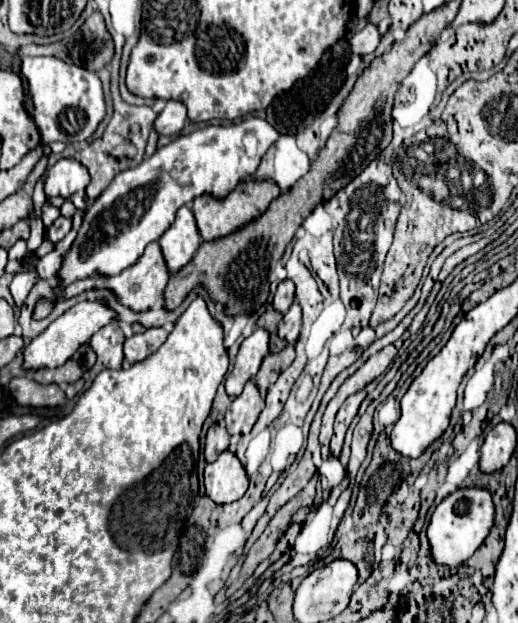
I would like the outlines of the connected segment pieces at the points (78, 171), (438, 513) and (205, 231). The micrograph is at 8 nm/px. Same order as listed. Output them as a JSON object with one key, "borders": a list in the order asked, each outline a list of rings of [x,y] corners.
{"borders":[[[[60,159],[46,169],[44,193],[46,197],[64,197],[68,199],[76,191],[84,191],[88,185],[88,169],[76,159]]],[[[464,487],[450,493],[432,513],[428,525],[428,541],[432,547],[432,559],[440,565],[456,567],[470,559],[482,545],[494,525],[494,503],[492,493],[484,487]]],[[[250,179],[242,181],[224,201],[216,201],[210,195],[202,195],[194,201],[194,217],[196,217],[196,225],[198,231],[202,235],[204,241],[212,241],[212,239],[222,239],[224,235],[230,235],[234,231],[238,231],[240,227],[252,223],[254,219],[258,219],[268,205],[272,203],[272,199],[276,199],[280,195],[280,189],[276,183],[272,181],[262,181],[262,183],[254,183]]]]}

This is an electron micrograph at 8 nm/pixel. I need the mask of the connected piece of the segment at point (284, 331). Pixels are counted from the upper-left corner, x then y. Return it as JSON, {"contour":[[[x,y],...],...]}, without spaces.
{"contour":[[[294,303],[294,305],[286,311],[284,319],[280,321],[280,325],[278,325],[278,335],[280,335],[282,339],[286,339],[288,343],[296,343],[296,339],[298,339],[298,335],[300,335],[300,325],[302,325],[300,305]]]}

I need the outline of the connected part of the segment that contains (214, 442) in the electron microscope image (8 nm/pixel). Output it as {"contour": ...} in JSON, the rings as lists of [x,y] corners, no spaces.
{"contour":[[[214,423],[210,429],[208,429],[208,435],[206,435],[206,445],[204,445],[204,455],[206,455],[206,461],[212,463],[218,459],[218,455],[228,449],[228,431],[226,431],[226,425],[224,423]]]}

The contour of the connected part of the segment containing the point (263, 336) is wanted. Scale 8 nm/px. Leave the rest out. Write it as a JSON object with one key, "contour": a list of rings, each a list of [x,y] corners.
{"contour":[[[258,327],[250,337],[246,337],[240,345],[240,351],[236,355],[234,367],[232,371],[226,375],[226,393],[234,399],[240,395],[240,391],[244,389],[246,381],[250,381],[260,365],[262,359],[268,355],[268,341],[270,341],[270,333],[262,327]]]}

